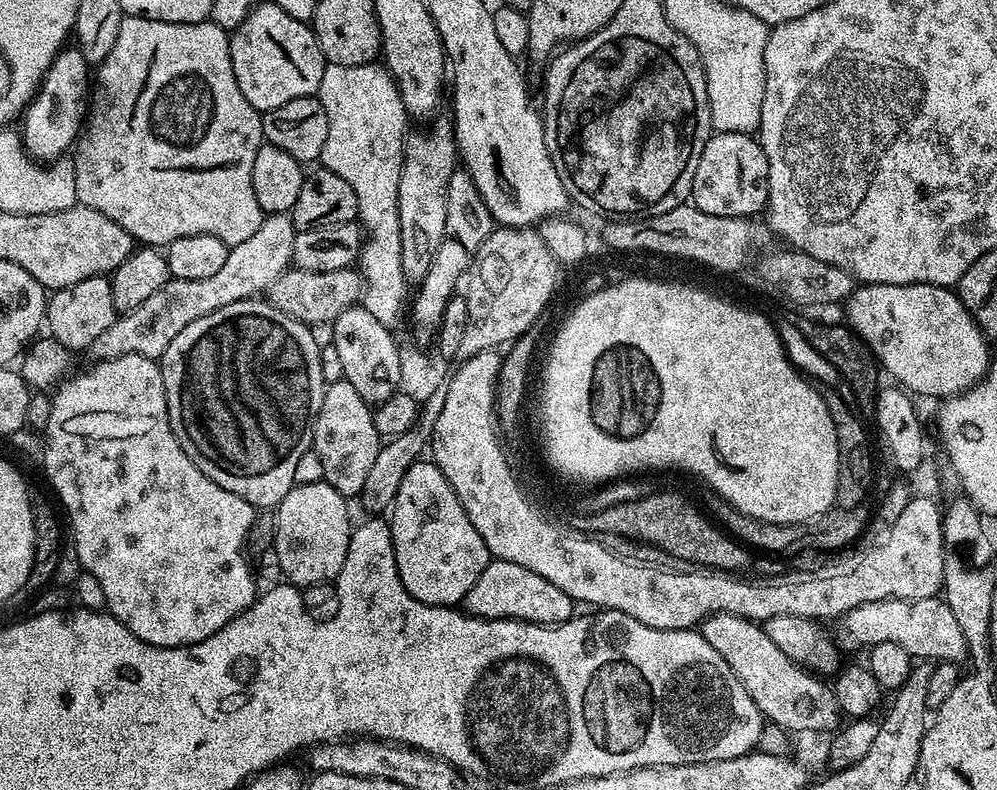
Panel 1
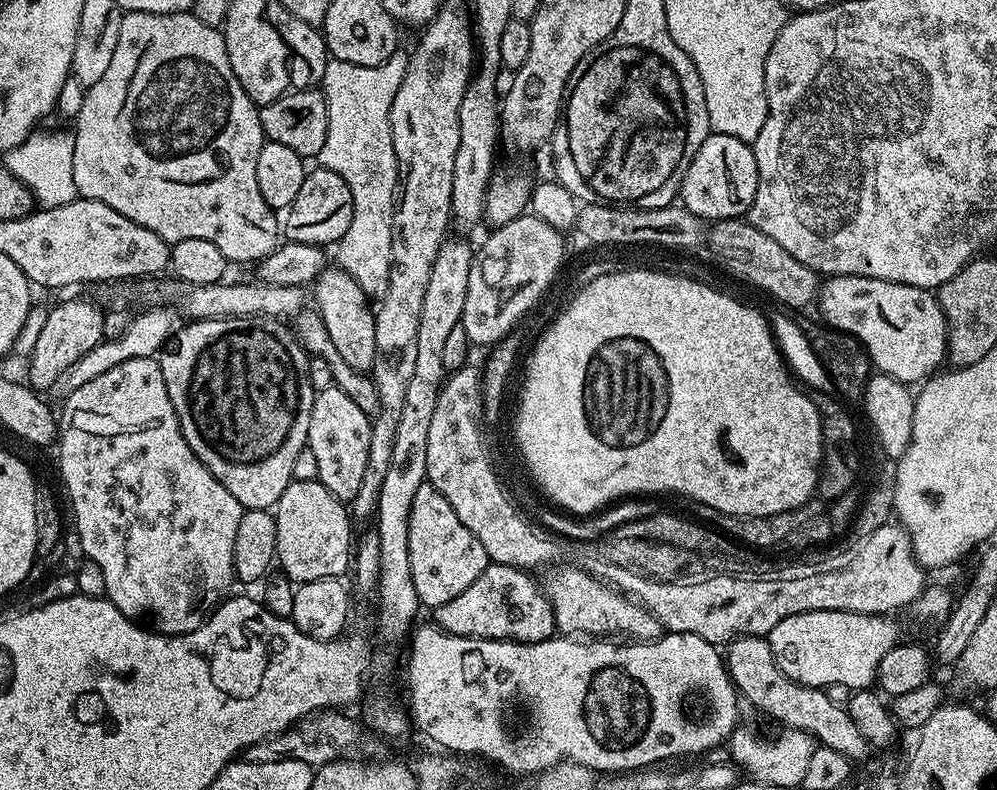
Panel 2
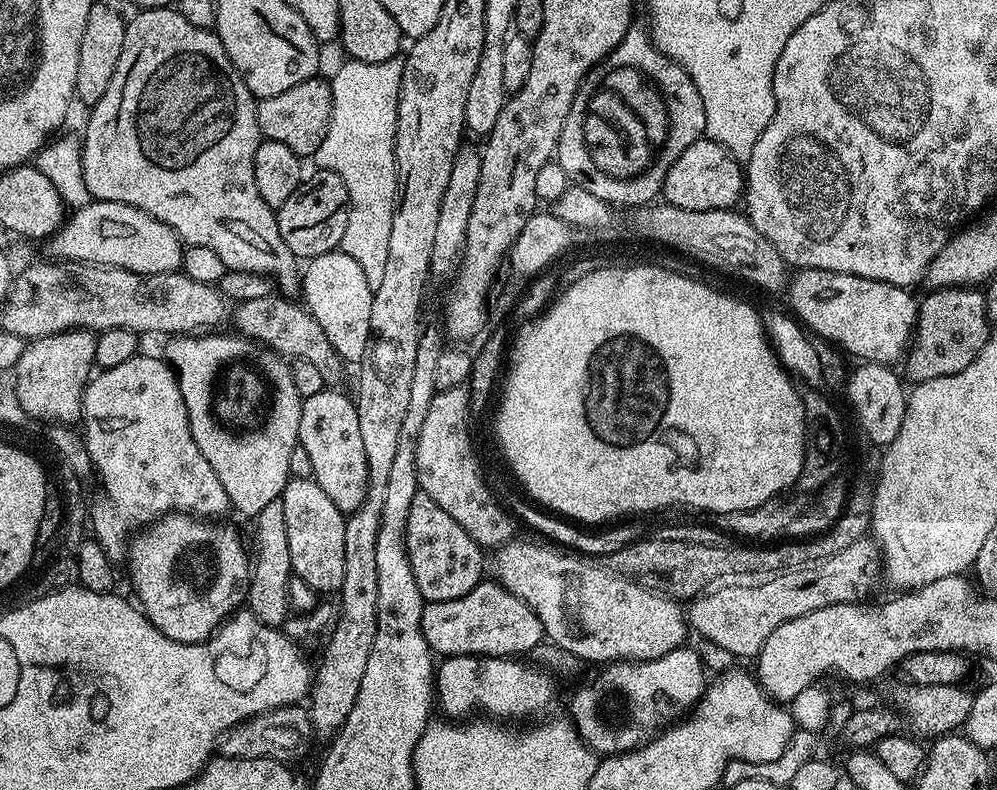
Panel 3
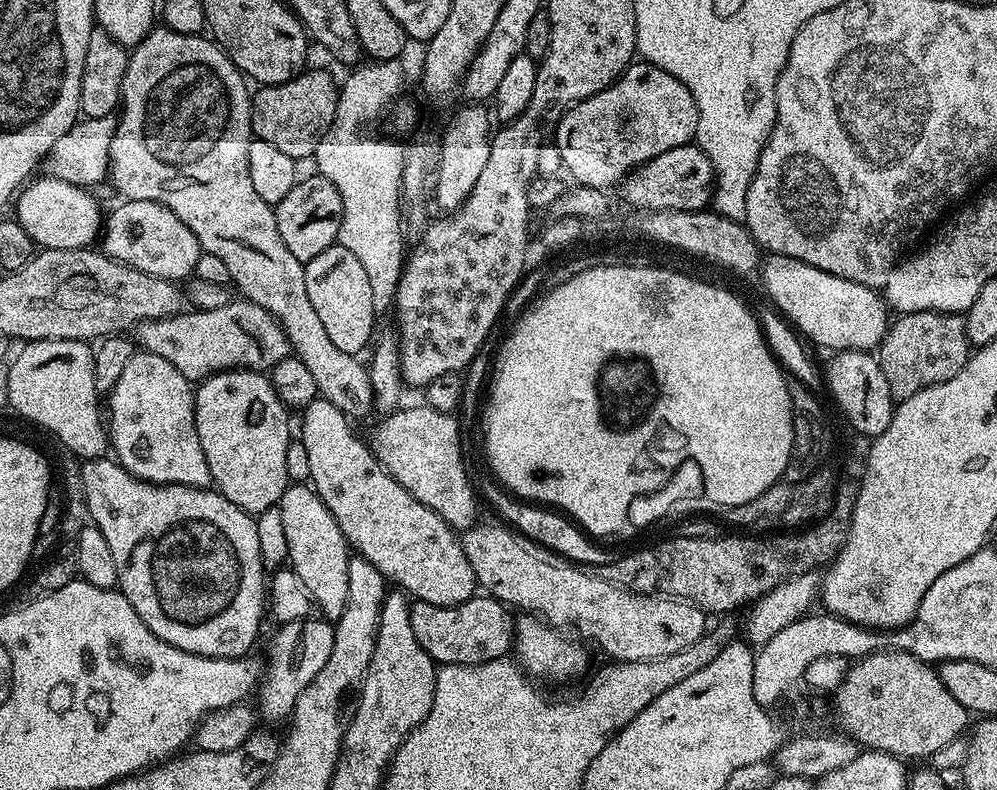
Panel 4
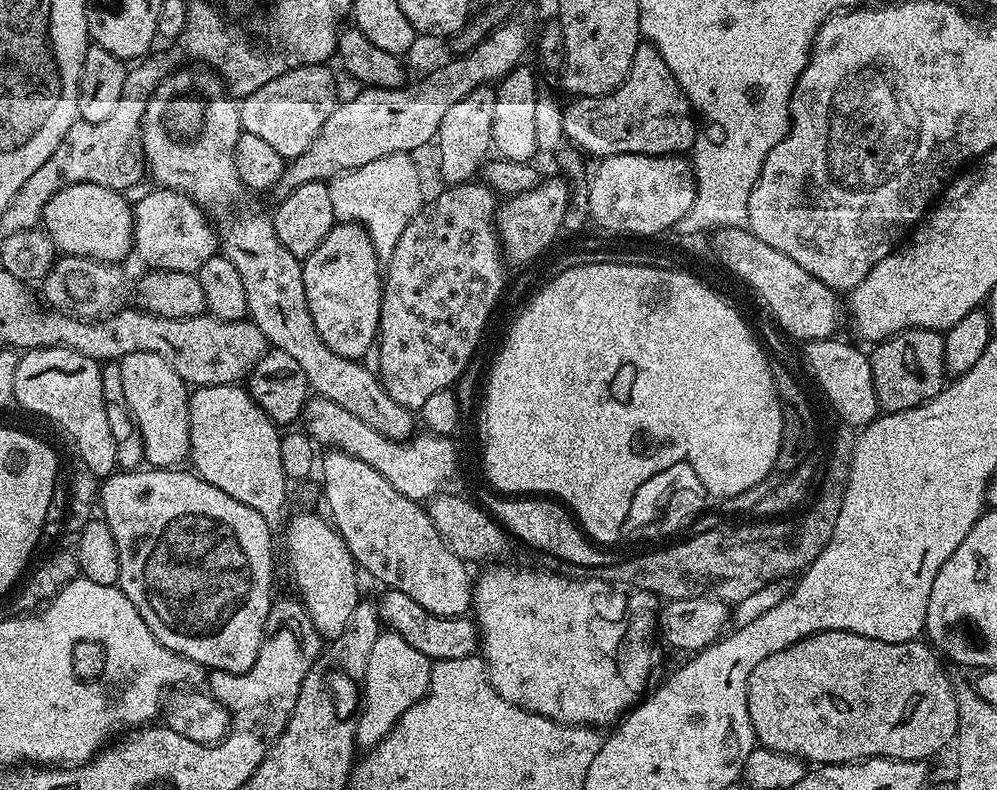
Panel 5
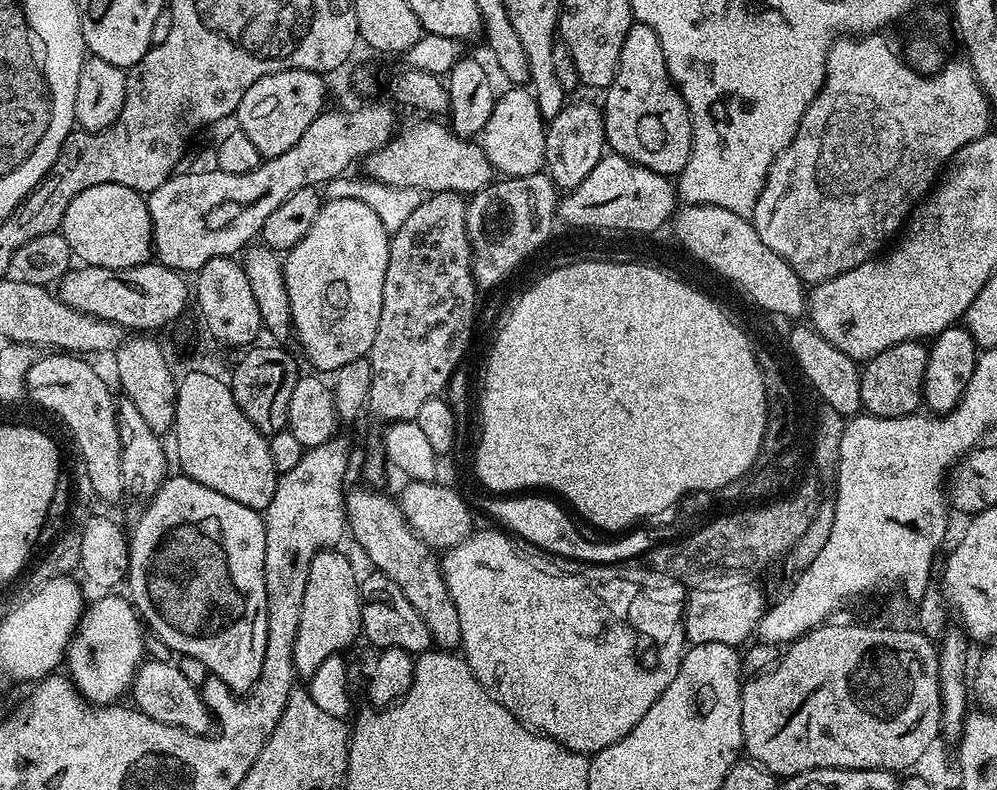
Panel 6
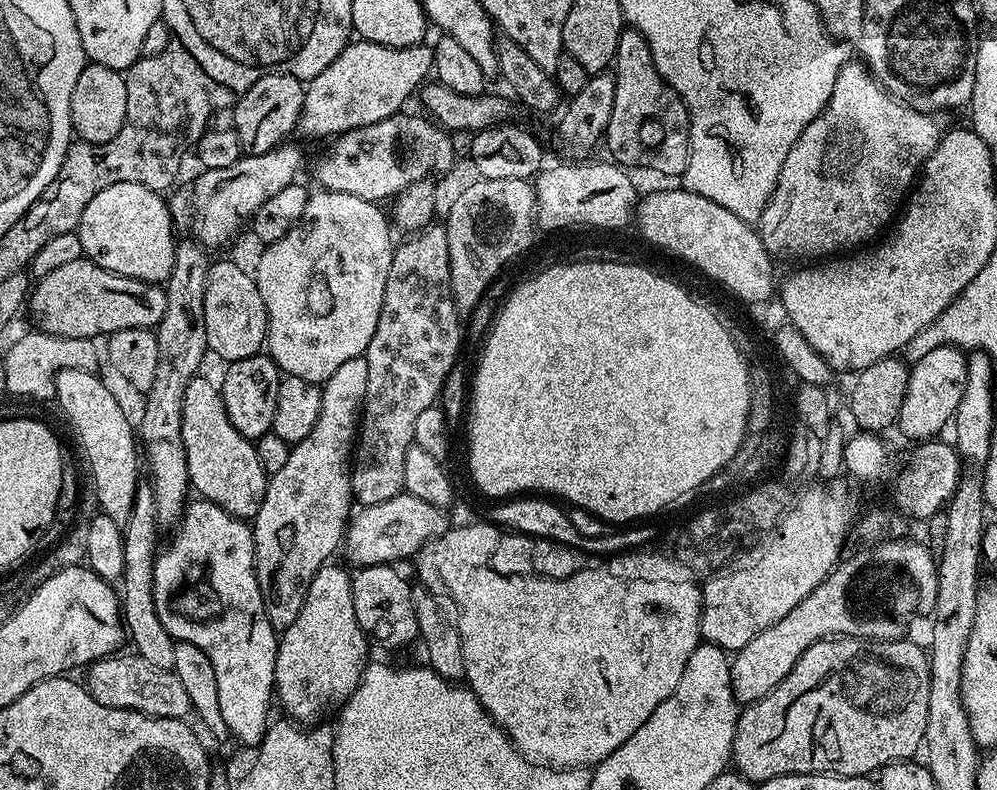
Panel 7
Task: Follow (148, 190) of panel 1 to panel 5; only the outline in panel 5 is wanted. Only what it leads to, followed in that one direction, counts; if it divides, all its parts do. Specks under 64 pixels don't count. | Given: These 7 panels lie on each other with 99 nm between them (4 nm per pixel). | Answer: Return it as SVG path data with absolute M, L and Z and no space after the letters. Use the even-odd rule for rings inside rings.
M188 66L192 68L180 68L177 72L169 71L161 80L158 87L152 92L152 97L146 102L144 111L144 126L140 130L140 144L144 147L144 162L150 176L156 179L155 183L162 188L169 188L175 192L184 192L190 199L195 200L201 208L207 210L213 217L224 216L231 206L232 200L236 200L242 193L242 185L238 178L238 170L234 166L234 150L238 146L238 138L242 131L240 126L240 105L233 97L228 95L228 90L224 86L224 81L215 72L204 66ZM252 212L230 221L224 232L222 228L219 233L218 244L222 255L234 262L242 278L250 320L275 351L290 354L290 358L302 366L302 374L306 374L308 387L315 395L338 402L338 406L350 410L354 418L362 418L366 426L374 426L387 440L407 440L417 431L418 420L413 409L394 402L373 369L371 372L363 368L360 360L347 360L334 354L334 350L322 342L322 334L318 334L314 318L310 318L301 261L282 246L271 215Z

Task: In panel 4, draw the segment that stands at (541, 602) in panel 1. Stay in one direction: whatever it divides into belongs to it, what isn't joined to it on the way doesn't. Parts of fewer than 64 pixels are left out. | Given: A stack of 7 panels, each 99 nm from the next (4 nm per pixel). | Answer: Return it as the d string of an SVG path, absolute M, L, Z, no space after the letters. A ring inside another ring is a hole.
M477 594L464 604L454 606L434 606L430 602L413 599L408 605L410 610L410 626L414 629L414 638L418 638L418 646L430 654L430 658L441 664L485 664L509 655L514 644L514 620L508 617L509 609L500 601L487 594Z

